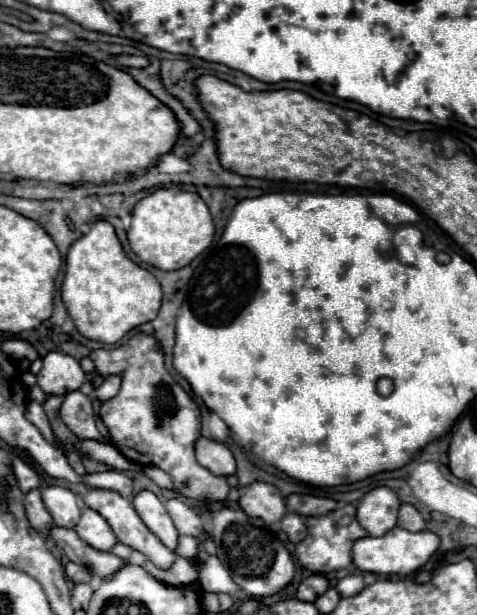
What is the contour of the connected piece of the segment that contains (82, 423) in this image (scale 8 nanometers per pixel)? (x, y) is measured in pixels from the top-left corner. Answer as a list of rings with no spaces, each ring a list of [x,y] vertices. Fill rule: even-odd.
[[[72,391],[64,397],[60,407],[60,417],[66,427],[80,439],[100,439],[102,435],[96,429],[92,399],[82,391]]]

